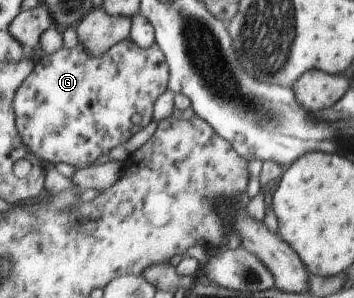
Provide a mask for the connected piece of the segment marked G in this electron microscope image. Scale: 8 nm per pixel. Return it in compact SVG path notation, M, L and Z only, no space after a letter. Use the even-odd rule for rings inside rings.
M125 39L113 45L107 53L99 58L87 54L83 44L75 48L63 47L56 52L43 55L37 64L37 74L21 86L21 94L17 94L16 126L21 126L21 134L25 134L25 142L33 146L33 154L41 160L56 165L66 162L77 169L90 167L97 158L108 155L113 148L127 142L135 132L145 128L151 122L153 104L167 90L166 55L157 43L144 48L137 46L132 39ZM135 116L141 120L135 122Z

